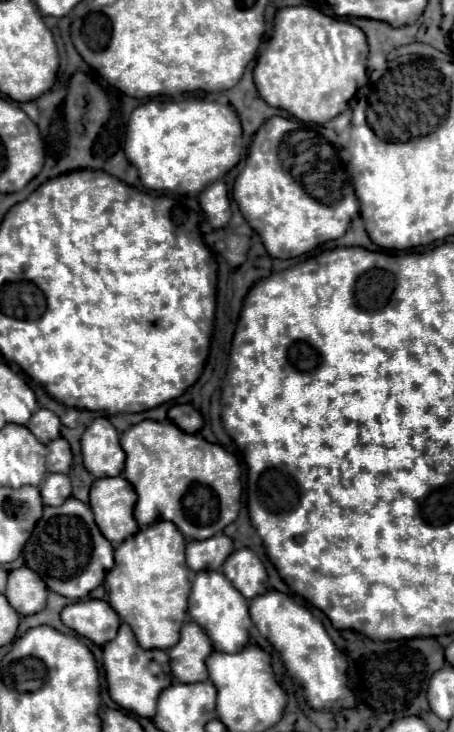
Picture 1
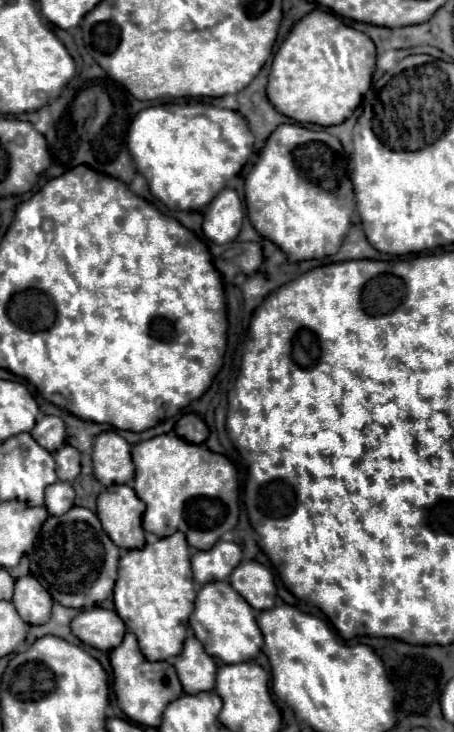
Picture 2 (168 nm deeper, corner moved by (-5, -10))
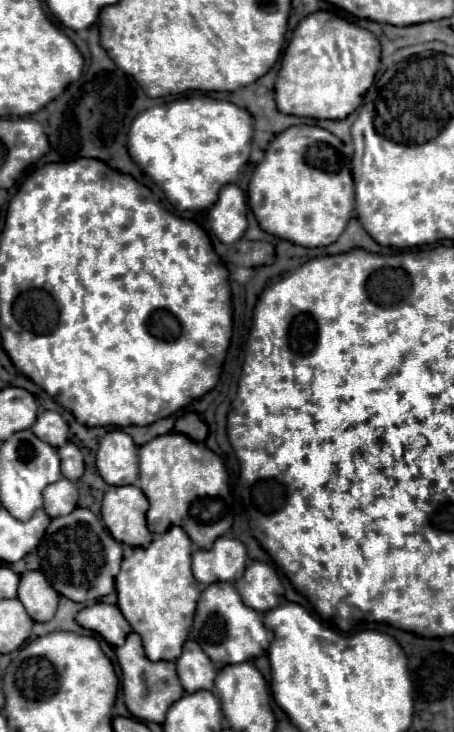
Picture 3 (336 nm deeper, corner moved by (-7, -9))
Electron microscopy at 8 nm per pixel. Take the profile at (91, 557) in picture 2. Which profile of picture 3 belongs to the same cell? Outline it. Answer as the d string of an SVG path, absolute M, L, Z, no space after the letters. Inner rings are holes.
M77 507L71 515L51 519L39 547L37 555L41 559L41 571L59 591L59 595L75 603L93 603L115 591L115 575L119 573L121 543L117 543L101 519L91 509Z

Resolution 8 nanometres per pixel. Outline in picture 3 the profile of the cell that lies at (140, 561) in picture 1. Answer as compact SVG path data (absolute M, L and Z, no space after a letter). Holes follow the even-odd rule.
M171 527L167 533L157 535L149 547L133 549L133 553L129 557L125 557L121 563L121 571L115 579L115 587L117 587L117 595L119 595L117 605L123 611L123 617L133 627L133 631L141 635L145 655L151 661L159 661L159 659L175 661L181 655L183 643L189 635L195 605L197 605L197 599L201 593L201 587L191 573L191 539L187 537L187 533L181 527Z

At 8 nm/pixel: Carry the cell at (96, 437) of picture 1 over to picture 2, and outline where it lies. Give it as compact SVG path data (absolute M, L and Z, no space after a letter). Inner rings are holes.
M113 430L99 434L93 446L93 472L103 486L131 484L135 466L127 440Z

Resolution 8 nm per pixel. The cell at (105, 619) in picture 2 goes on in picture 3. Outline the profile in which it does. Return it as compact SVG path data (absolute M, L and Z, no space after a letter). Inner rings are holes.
M95 603L77 613L75 619L83 629L99 633L109 645L123 645L125 637L131 633L131 625L125 621L117 605Z

